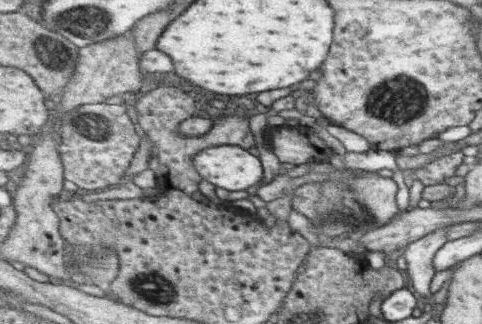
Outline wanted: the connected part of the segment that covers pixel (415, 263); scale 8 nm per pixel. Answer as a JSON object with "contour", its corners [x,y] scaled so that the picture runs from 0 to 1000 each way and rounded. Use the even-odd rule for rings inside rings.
{"contour":[[[915,704],[838,769],[836,793],[844,806],[859,901],[871,917],[878,941],[896,923],[894,873],[902,855],[900,799],[905,781],[934,741],[929,704]]]}

